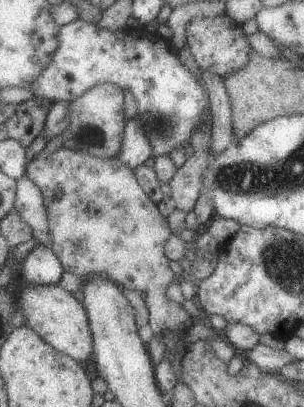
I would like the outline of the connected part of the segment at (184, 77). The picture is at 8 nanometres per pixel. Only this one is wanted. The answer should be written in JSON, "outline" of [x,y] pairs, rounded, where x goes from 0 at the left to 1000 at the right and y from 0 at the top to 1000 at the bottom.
{"outline":[[[273,44],[201,64],[201,111],[188,130],[174,135],[174,155],[135,179],[135,189],[115,209],[102,209],[105,229],[171,251],[240,248],[273,233],[293,219],[306,219],[332,204],[368,204],[424,219],[447,243],[451,285],[464,292],[477,327],[503,356],[503,383],[549,381],[599,361],[602,351],[638,351],[628,332],[635,322],[668,307],[681,292],[694,292],[697,253],[678,214],[661,199],[615,170],[615,160],[589,145],[582,118],[530,86],[497,86],[464,64],[438,59],[408,66],[398,76],[359,76],[332,71],[316,57],[293,57]]]}

